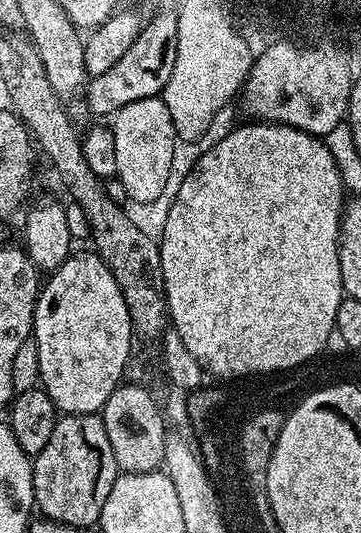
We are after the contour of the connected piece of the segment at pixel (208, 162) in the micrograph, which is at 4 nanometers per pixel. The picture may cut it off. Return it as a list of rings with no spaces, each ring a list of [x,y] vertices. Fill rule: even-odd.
[[[250,123],[254,125],[242,125],[239,129],[231,131],[227,137],[222,137],[198,162],[194,165],[194,170],[183,179],[178,185],[178,194],[174,197],[174,202],[170,205],[170,210],[166,213],[166,222],[162,225],[162,237],[160,236],[160,246],[162,255],[163,283],[166,290],[166,307],[168,310],[168,321],[173,332],[184,339],[184,347],[192,351],[194,358],[202,364],[203,370],[219,373],[225,379],[232,379],[235,373],[242,373],[245,370],[270,369],[273,366],[291,366],[292,362],[298,361],[298,357],[306,357],[309,353],[314,353],[318,345],[322,345],[322,340],[326,338],[326,329],[330,329],[330,321],[334,322],[334,305],[338,305],[338,291],[342,288],[340,279],[340,255],[338,254],[338,243],[340,240],[340,230],[342,227],[342,188],[344,182],[339,162],[334,162],[334,157],[330,154],[330,149],[326,146],[325,140],[314,137],[311,133],[305,133],[299,129],[293,129],[287,125],[277,123]]]

